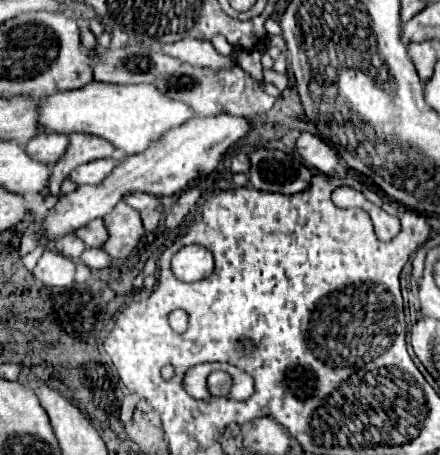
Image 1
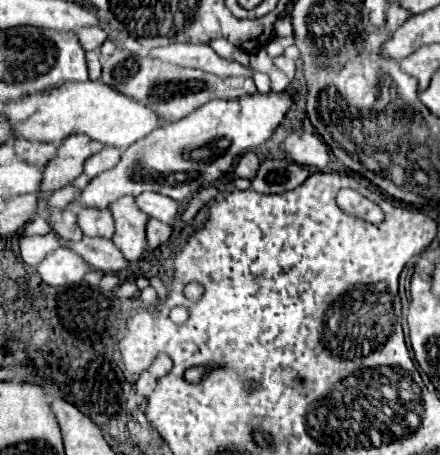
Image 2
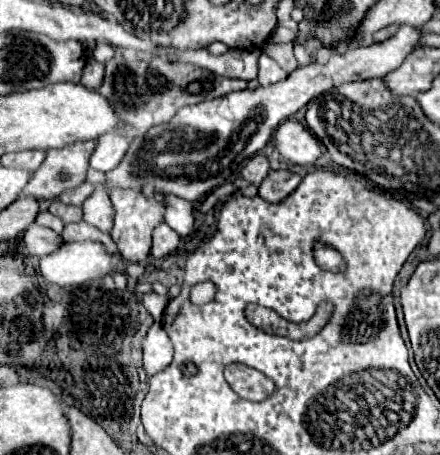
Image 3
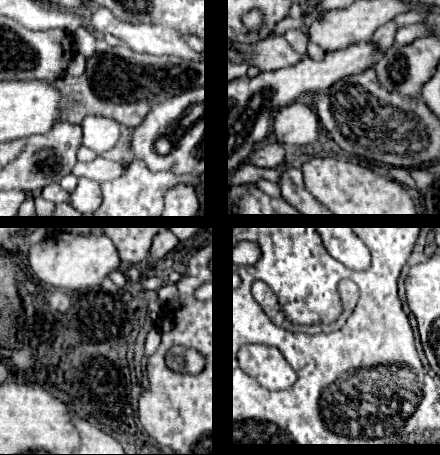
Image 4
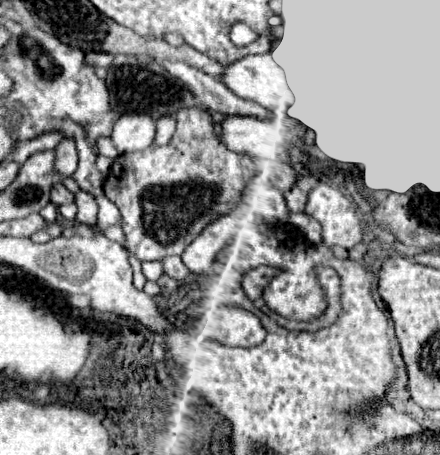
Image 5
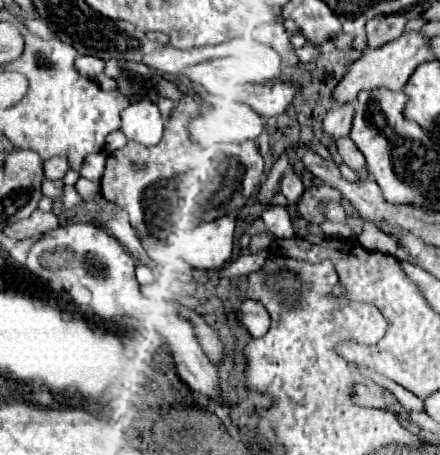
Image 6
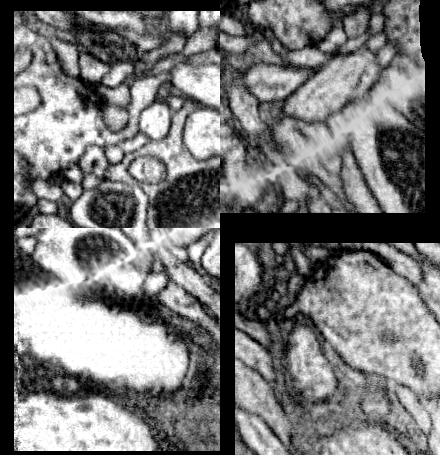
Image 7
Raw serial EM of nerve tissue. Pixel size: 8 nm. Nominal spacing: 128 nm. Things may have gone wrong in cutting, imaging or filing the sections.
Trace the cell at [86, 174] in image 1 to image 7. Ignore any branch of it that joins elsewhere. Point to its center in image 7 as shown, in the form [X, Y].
[156, 121]

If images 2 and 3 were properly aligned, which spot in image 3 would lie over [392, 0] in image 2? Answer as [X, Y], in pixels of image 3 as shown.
[392, 0]

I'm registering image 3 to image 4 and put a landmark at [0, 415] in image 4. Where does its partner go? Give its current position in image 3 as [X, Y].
[8, 417]

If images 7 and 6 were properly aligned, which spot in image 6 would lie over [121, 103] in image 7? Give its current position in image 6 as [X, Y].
[112, 96]

